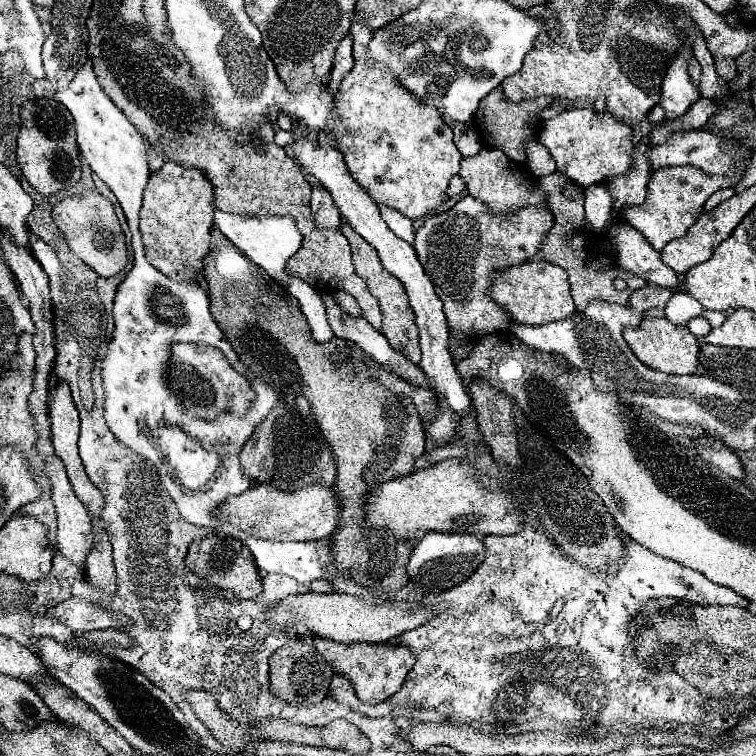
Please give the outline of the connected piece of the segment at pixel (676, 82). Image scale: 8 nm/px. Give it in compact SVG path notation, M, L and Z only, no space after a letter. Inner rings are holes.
M688 44L688 48L684 48L684 52L680 52L676 60L672 60L666 72L666 78L662 84L662 98L660 98L660 104L666 110L666 118L682 116L700 98L700 92L692 84L688 74L688 66L692 58L694 54Z

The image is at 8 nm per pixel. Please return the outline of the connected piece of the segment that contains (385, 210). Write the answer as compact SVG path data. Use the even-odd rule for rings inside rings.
M376 202L376 206L378 206L378 210L380 210L384 222L388 224L388 228L390 228L396 236L400 236L400 238L406 240L408 244L412 244L412 240L414 240L414 226L412 226L412 220L410 220L408 216L400 214L398 210L386 206L386 204Z

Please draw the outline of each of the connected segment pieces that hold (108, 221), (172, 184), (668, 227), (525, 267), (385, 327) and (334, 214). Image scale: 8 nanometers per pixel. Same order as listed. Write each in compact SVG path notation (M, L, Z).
M84 192L72 196L70 200L60 200L52 208L52 218L56 220L58 228L64 232L69 248L92 270L96 270L98 276L116 276L128 264L128 250L122 228L114 214L114 206L98 192Z
M176 162L164 164L154 172L144 188L140 208L140 230L154 230L154 266L176 282L202 282L204 256L210 248L210 230L214 220L214 190L198 168L186 168Z
M666 166L652 174L648 182L648 196L642 206L634 206L626 212L628 224L632 224L638 232L646 236L646 240L654 246L654 250L662 250L672 238L680 238L688 232L688 228L700 218L702 206L710 194L720 188L734 186L742 174L736 176L708 176L696 166Z
M528 260L518 266L510 266L504 272L492 274L488 296L508 312L510 320L532 326L564 320L564 302L572 302L566 270L546 260Z
M344 224L346 228L346 238L350 242L350 248L352 248L352 260L354 260L354 268L356 268L356 274L366 282L368 286L368 292L378 300L380 304L380 312L382 312L382 334L388 338L390 346L396 348L396 350L402 350L410 362L418 364L420 362L420 344L418 344L418 328L414 324L414 312L410 308L410 302L408 302L408 296L406 296L406 290L404 286L400 284L400 280L396 276L392 276L390 272L384 270L384 266L380 264L380 258L376 254L376 248L370 246L364 238L360 238L360 234L356 234L350 224Z
M318 186L312 190L312 200L310 200L310 208L312 208L312 216L318 228L330 228L330 230L338 230L340 228L340 212L332 202L332 196L326 188Z

